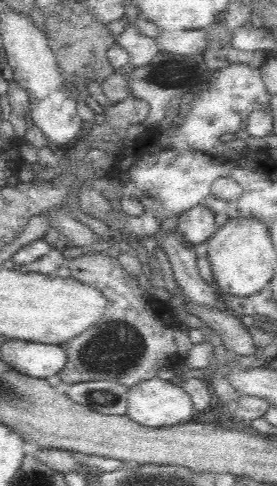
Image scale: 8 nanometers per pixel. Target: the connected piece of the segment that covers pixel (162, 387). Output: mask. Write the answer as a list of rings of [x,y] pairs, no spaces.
[[[153,377],[148,381],[141,381],[129,388],[125,414],[132,421],[152,428],[178,425],[197,417],[191,395],[188,395],[180,384],[170,383],[169,380],[162,381],[158,377]]]

